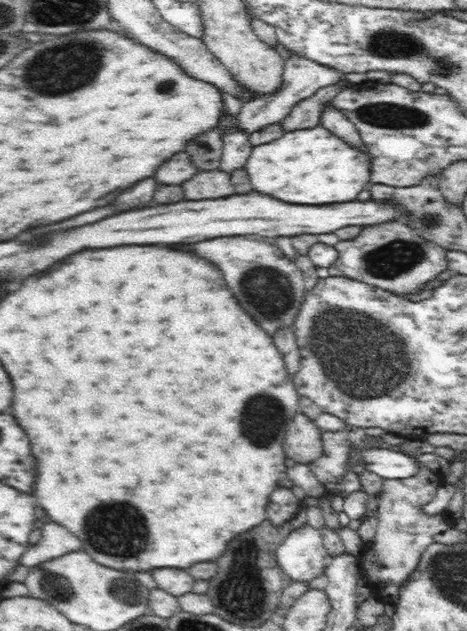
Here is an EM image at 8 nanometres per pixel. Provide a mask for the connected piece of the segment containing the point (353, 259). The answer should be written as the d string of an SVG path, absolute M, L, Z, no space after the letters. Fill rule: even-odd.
M383 221L376 225L363 225L359 235L347 241L339 240L333 245L337 259L333 265L344 277L391 291L405 298L407 294L419 293L430 281L448 269L446 249L425 240L417 232L400 221Z

